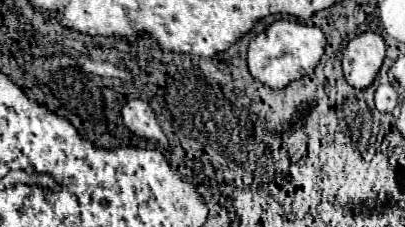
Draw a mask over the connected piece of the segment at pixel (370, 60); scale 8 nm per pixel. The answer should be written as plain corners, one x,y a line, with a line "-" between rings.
365,31
351,39
341,61
349,85
357,89
369,87
381,69
385,53
385,39
373,31

